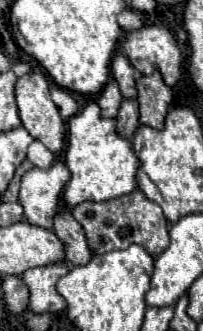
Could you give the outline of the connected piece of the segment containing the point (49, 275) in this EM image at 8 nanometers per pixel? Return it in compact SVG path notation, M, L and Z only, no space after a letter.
M48 264L48 266L40 266L40 268L32 268L26 270L22 274L22 280L30 292L30 302L28 308L32 312L52 312L58 314L66 308L66 302L62 300L62 296L56 292L56 282L60 276L64 276L68 272L68 264Z

